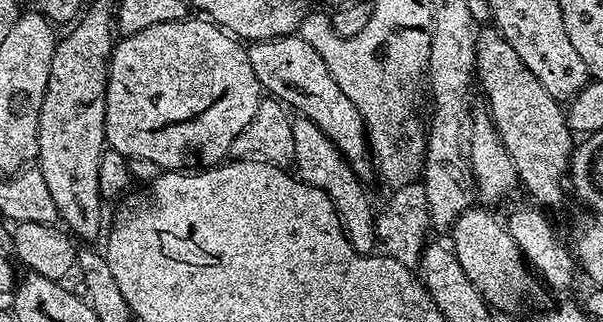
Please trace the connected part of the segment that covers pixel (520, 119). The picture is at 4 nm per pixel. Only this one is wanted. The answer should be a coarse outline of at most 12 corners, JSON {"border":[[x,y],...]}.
{"border":[[492,25],[476,32],[487,118],[541,208],[574,150],[561,100]]}

